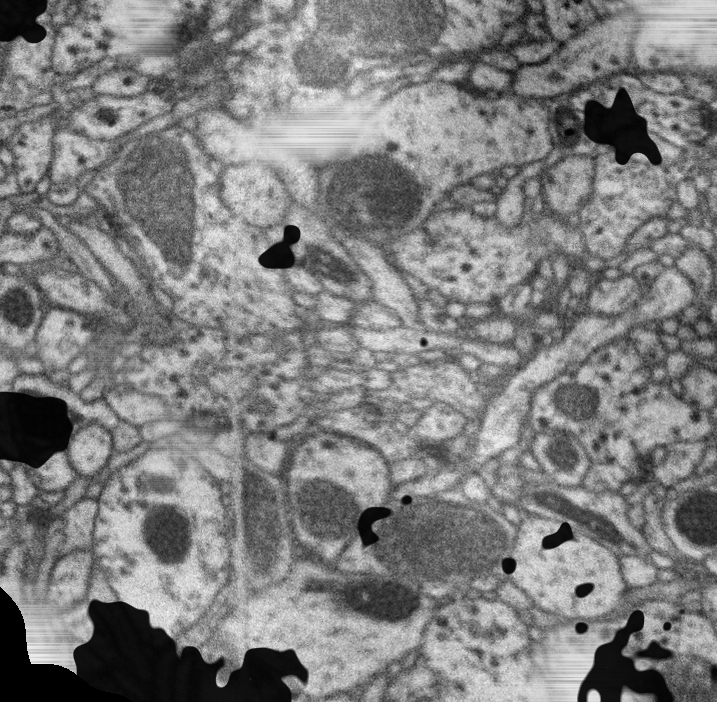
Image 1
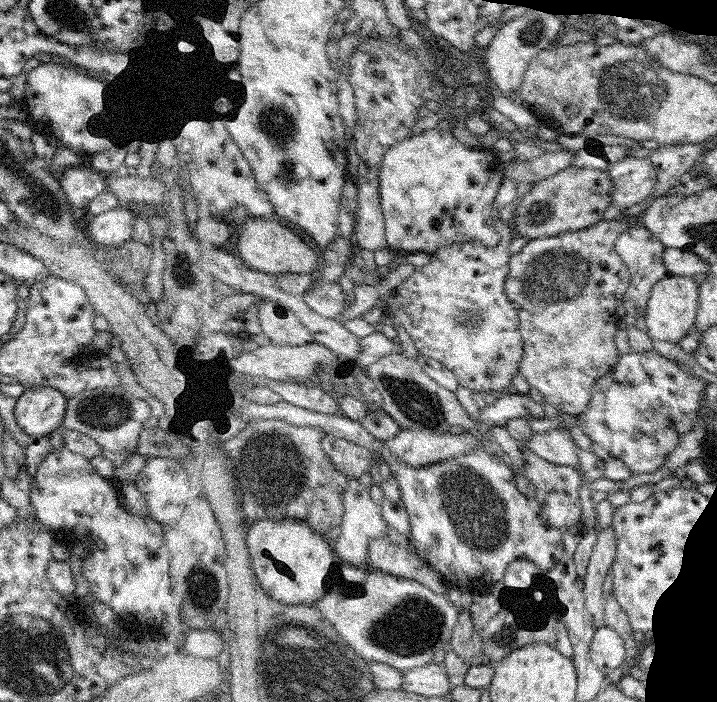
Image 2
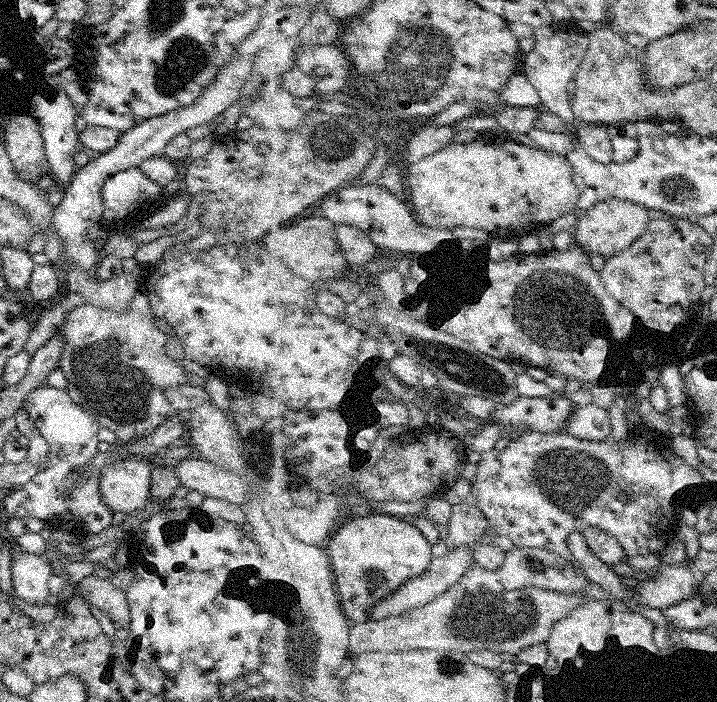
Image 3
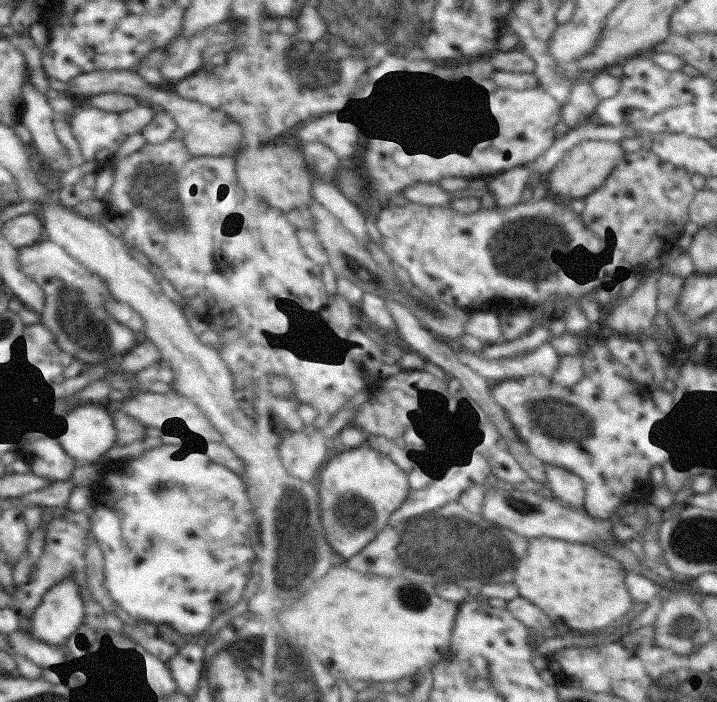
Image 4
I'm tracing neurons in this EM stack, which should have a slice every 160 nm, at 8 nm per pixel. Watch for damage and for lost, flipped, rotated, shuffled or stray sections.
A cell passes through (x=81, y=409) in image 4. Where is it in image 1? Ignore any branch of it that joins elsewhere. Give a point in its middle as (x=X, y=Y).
(x=92, y=448)

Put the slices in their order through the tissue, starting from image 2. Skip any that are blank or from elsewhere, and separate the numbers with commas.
2, 3, 4, 1

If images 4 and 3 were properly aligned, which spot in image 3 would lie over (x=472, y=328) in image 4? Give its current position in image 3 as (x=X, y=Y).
(x=500, y=383)

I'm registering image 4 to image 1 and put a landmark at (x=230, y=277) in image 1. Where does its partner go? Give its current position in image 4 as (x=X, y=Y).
(x=250, y=262)

